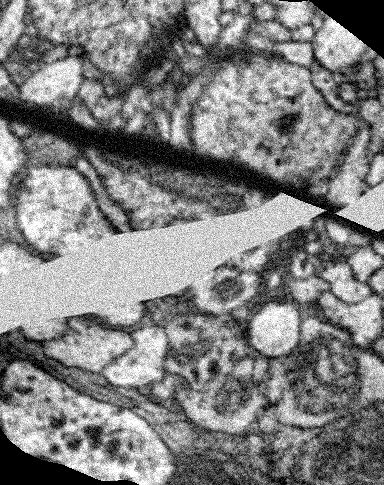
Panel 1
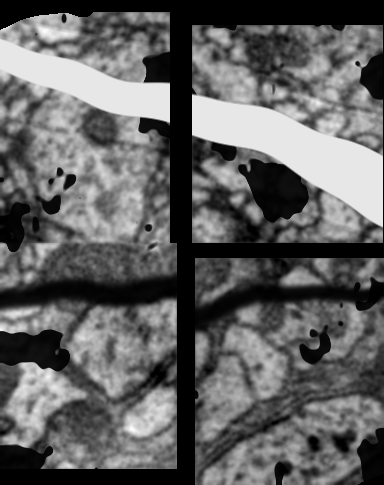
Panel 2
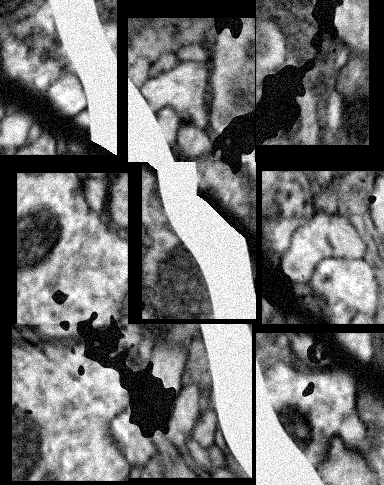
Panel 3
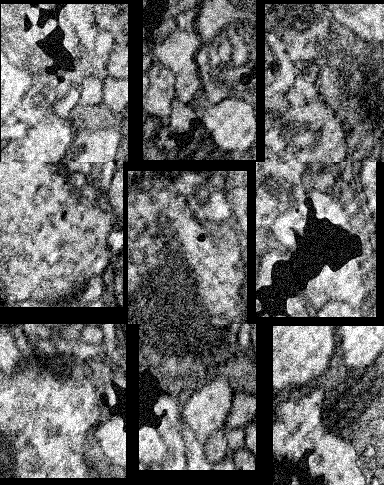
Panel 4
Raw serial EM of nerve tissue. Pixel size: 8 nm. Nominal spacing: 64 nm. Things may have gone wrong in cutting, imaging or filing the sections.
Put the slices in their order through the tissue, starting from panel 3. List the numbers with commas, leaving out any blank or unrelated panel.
3, 2, 1, 4

